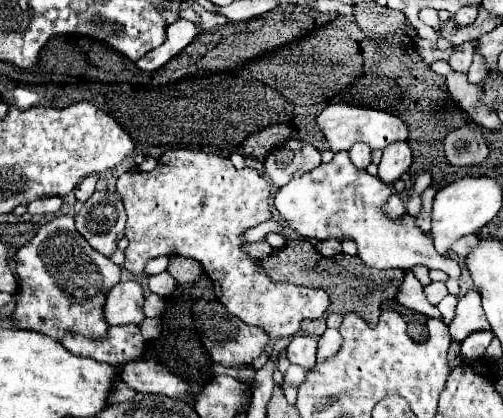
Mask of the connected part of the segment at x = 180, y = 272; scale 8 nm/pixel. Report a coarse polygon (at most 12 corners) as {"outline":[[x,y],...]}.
{"outline":[[173,256],[167,272],[177,284],[195,282],[203,266],[195,260]]}

